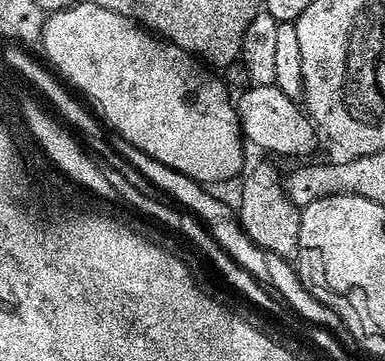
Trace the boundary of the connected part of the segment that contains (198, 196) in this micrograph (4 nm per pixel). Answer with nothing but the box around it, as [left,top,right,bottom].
[111,135,255,258]

